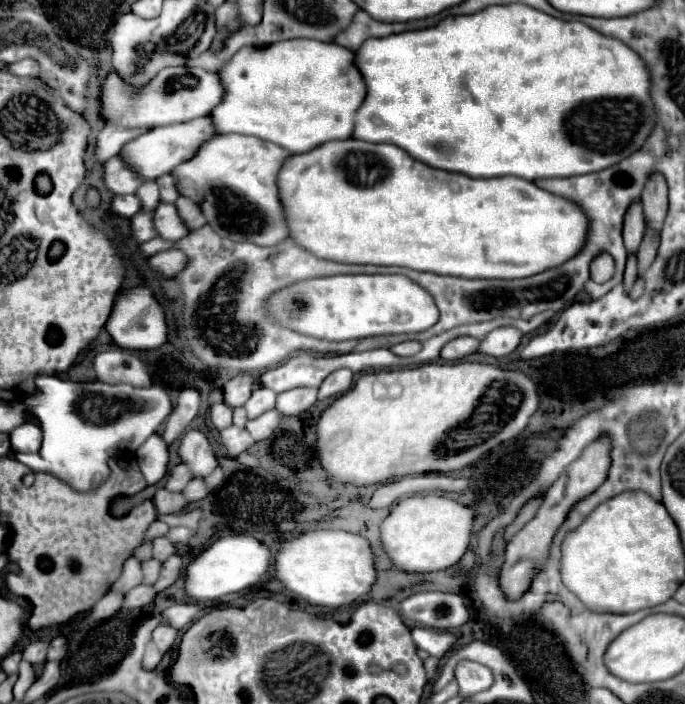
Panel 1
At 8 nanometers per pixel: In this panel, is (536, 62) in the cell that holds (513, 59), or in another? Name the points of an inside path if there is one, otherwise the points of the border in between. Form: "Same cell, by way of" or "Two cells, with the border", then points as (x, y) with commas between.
Same cell, by way of (535, 68)

